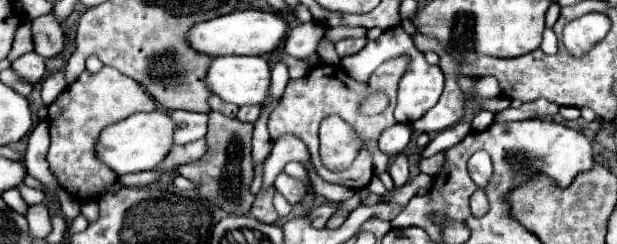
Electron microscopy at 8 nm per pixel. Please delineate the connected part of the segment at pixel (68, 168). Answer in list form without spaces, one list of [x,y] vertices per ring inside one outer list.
[[[102,66],[96,74],[82,72],[82,76],[48,106],[50,150],[46,160],[58,184],[78,200],[98,198],[98,194],[116,180],[116,174],[94,156],[94,144],[100,130],[136,112],[152,112],[156,108],[154,98],[136,80],[114,68]]]

